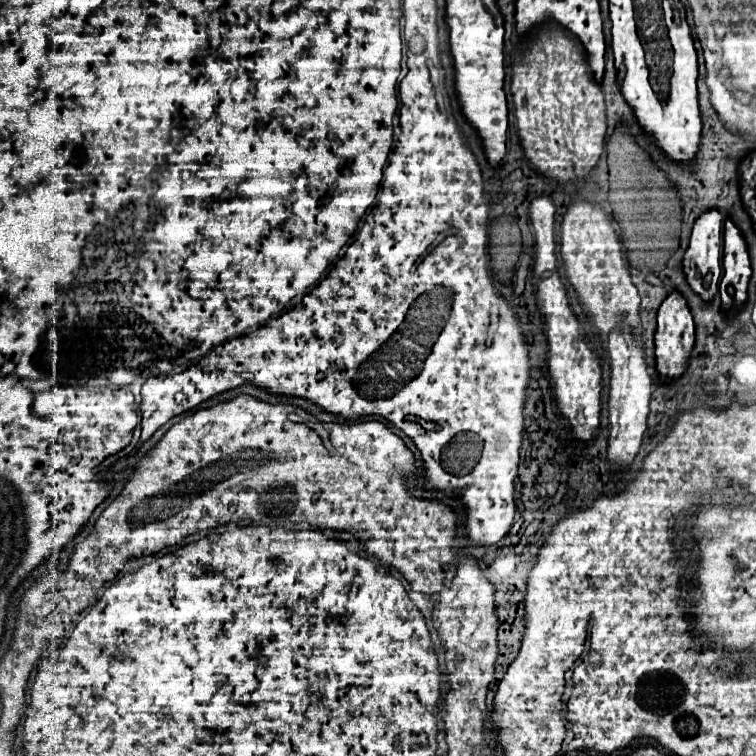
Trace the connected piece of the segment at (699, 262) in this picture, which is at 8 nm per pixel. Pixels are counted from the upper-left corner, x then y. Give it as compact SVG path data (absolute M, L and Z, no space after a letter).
M714 208L710 212L704 212L694 224L690 246L682 260L682 272L686 276L686 282L706 304L712 304L714 298L718 296L718 286L720 286L720 276L722 276L722 236L724 236L722 224L724 224L722 212Z

